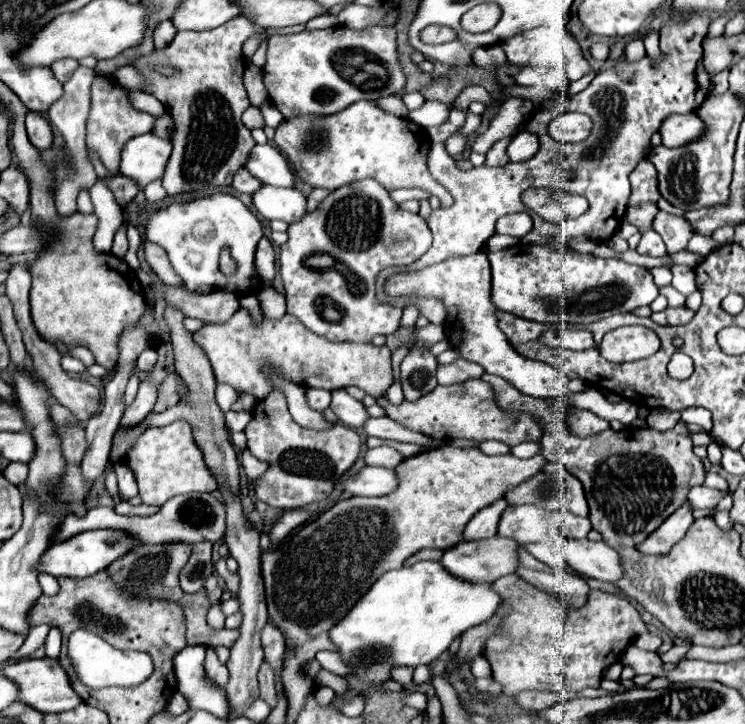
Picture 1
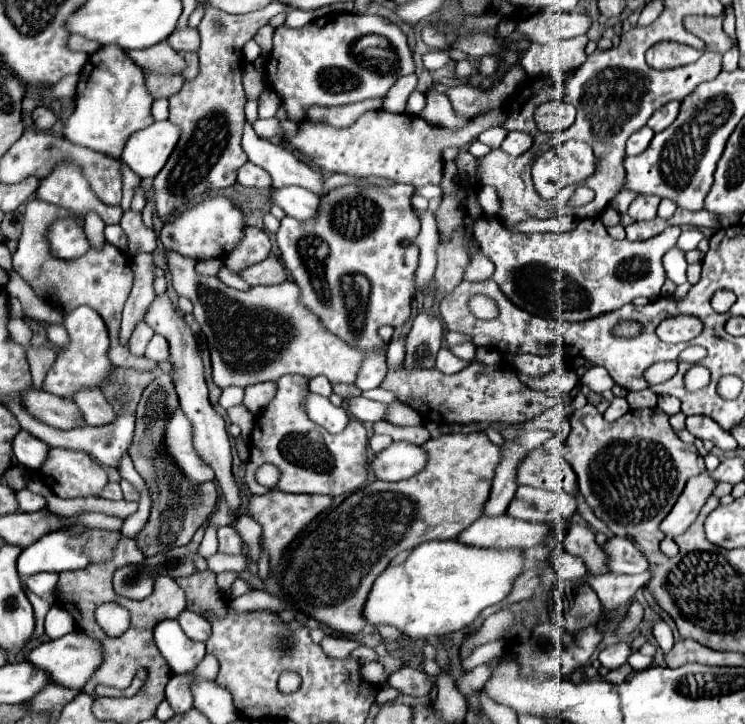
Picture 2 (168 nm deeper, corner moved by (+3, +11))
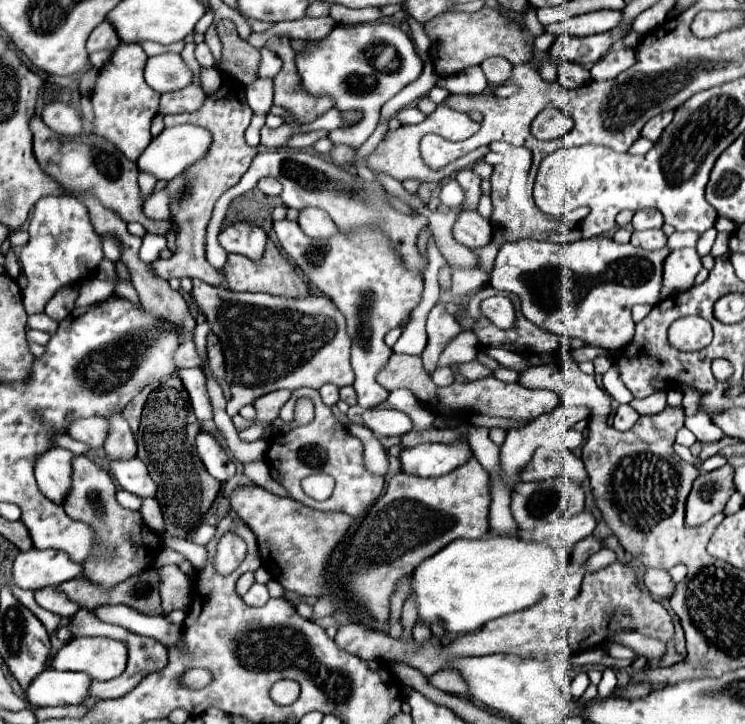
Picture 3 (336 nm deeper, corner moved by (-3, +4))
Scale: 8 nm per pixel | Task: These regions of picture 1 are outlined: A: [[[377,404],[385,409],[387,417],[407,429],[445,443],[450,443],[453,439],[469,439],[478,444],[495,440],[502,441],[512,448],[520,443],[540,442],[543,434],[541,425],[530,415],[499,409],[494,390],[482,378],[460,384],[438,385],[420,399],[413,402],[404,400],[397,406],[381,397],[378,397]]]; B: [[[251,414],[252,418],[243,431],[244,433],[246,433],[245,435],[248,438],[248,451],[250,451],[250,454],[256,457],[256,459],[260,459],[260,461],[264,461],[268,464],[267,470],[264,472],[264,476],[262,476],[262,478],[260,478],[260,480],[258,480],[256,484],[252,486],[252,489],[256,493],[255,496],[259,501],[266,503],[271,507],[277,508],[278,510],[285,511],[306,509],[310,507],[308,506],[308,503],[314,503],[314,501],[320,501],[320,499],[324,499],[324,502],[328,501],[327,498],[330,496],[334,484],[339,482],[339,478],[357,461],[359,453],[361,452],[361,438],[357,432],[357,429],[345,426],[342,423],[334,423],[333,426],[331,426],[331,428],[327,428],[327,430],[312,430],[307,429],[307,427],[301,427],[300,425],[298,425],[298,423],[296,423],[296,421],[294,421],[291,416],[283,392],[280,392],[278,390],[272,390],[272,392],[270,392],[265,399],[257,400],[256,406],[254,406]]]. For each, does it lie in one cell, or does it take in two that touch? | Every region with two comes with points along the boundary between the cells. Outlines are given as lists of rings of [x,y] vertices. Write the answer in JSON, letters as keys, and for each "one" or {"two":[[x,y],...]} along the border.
{"A":"one","B":"one"}

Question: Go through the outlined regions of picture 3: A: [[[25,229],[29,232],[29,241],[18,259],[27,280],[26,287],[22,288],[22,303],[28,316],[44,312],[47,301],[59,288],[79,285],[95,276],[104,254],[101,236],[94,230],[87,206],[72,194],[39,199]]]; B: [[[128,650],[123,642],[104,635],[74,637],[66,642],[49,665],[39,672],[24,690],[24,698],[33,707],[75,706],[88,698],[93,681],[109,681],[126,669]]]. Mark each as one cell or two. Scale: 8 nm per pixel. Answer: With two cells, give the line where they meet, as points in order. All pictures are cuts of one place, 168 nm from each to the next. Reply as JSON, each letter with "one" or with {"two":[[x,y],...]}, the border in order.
{"A":"one","B":{"two":[[48,667],[65,671],[83,672],[93,680]]}}

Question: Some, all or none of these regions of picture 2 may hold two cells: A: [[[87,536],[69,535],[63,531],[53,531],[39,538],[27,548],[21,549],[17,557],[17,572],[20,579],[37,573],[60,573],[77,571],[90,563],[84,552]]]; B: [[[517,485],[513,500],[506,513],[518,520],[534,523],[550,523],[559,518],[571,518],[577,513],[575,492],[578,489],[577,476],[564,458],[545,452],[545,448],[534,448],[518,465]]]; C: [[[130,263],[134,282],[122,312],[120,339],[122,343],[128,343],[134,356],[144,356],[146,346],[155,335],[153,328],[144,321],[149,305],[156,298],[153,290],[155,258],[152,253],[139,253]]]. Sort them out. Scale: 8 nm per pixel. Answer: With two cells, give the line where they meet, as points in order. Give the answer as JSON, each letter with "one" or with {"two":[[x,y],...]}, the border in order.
{"A":"one","B":{"two":[[518,485],[524,484],[536,488],[563,490],[573,495]]},"C":{"two":[[143,320],[140,320],[134,326],[128,342]]}}

